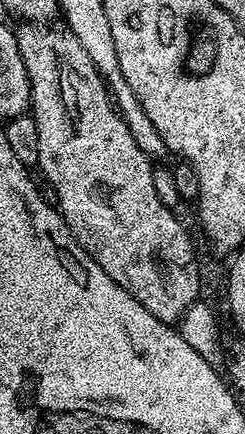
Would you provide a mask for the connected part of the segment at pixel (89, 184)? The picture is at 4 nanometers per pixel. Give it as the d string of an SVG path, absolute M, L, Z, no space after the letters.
M22 23L16 29L17 45L19 54L23 56L23 66L29 75L29 103L31 105L31 115L35 118L35 130L39 134L39 154L37 155L36 167L41 168L43 175L49 179L49 184L53 187L53 192L57 195L56 207L59 209L60 219L64 220L66 228L71 230L73 239L82 252L89 255L90 260L94 260L97 266L104 270L105 274L113 279L114 284L120 286L122 292L129 292L155 318L159 318L161 323L170 326L176 325L184 316L186 310L194 307L198 303L197 295L201 292L201 268L197 265L197 252L193 249L193 240L189 237L187 229L181 225L181 220L176 215L174 209L163 206L159 202L159 194L155 194L155 178L153 177L154 161L139 146L135 146L135 138L131 138L131 130L127 130L127 122L117 111L111 93L102 79L97 68L92 64L91 58L87 56L87 51L79 44L79 39L68 30L60 30L57 26L42 26L40 24Z

